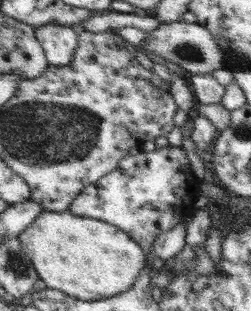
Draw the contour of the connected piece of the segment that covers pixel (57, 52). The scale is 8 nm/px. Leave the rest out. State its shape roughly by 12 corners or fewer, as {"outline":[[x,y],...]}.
{"outline":[[70,26],[37,29],[50,66],[67,66],[79,45]]}

